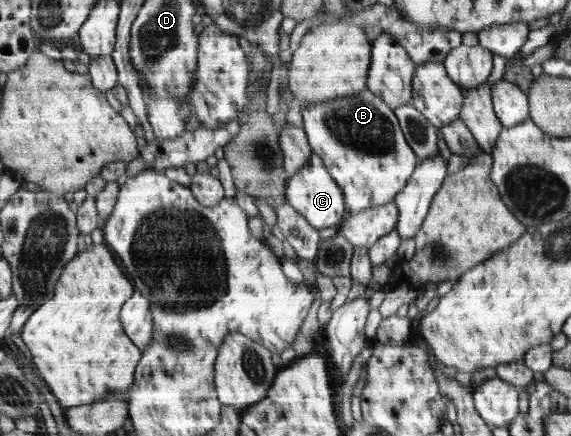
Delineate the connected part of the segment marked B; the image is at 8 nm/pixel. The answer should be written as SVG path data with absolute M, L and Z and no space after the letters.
M369 89L353 96L333 98L326 103L315 103L306 107L301 113L311 147L323 159L335 181L342 187L350 214L395 202L395 198L405 189L421 162L406 139L398 115L382 97L375 95Z

